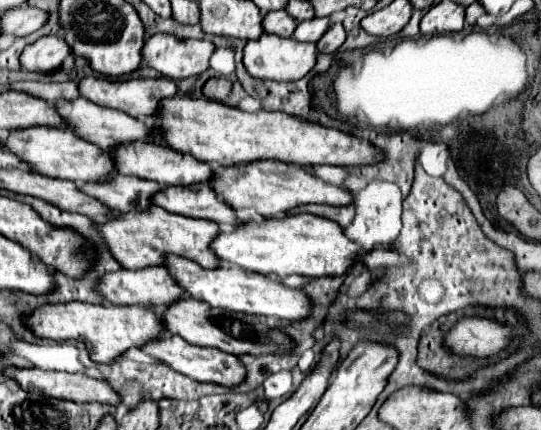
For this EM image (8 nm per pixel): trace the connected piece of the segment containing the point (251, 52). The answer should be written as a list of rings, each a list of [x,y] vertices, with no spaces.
[[[263,34],[259,40],[249,40],[243,50],[243,64],[253,78],[259,80],[277,80],[277,82],[295,82],[313,70],[317,64],[317,46],[309,42],[297,42],[295,38],[275,38]]]

